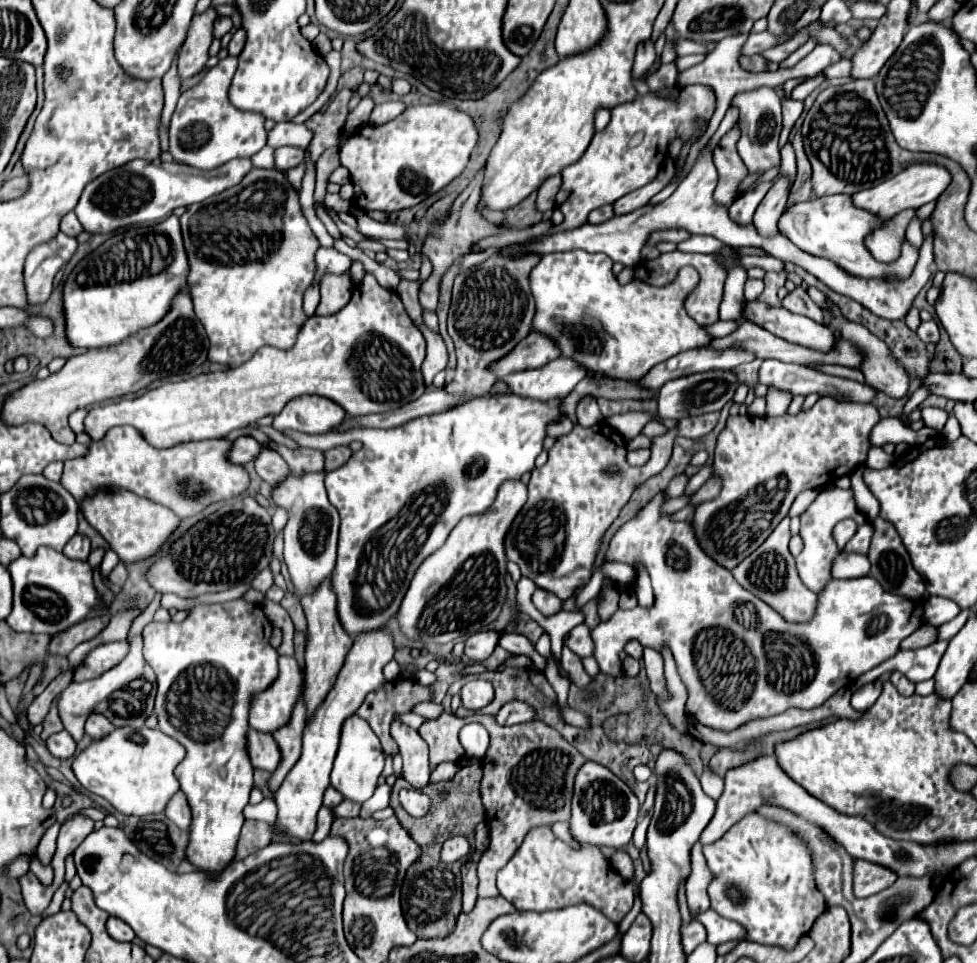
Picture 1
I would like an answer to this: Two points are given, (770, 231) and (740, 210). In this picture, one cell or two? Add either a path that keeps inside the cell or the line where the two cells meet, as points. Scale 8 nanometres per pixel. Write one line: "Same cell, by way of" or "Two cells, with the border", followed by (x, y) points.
Two cells, with the border (752, 224), (755, 211), (769, 192), (772, 184)

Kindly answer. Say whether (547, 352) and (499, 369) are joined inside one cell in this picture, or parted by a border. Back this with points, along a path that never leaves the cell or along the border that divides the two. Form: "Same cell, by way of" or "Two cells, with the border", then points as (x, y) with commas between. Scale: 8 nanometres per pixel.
Same cell, by way of (523, 352)

